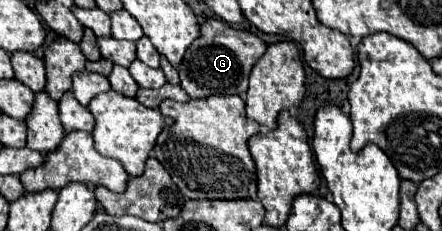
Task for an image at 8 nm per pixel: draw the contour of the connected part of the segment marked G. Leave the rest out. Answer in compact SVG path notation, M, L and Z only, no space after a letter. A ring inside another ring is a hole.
M207 20L201 26L201 36L191 44L179 64L181 86L189 98L207 98L213 94L243 94L249 88L249 74L255 62L265 54L267 44L251 32L237 30L221 20Z

